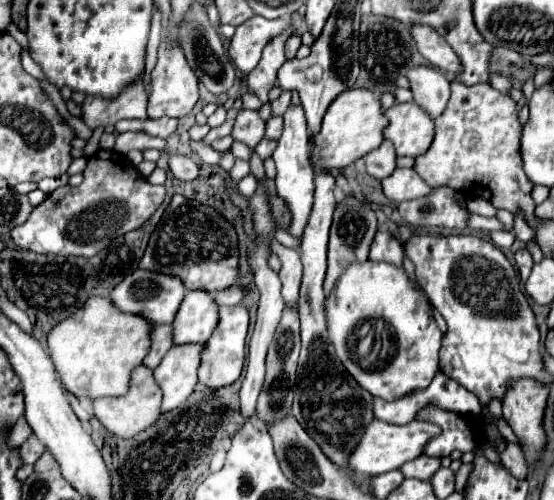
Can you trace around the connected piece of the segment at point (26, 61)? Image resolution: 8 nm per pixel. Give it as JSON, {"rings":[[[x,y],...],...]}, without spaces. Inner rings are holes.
{"rings":[[[22,49],[21,64],[24,70],[28,72],[34,78],[40,81],[44,80],[44,81],[49,82],[45,74],[43,73],[41,67],[37,63],[34,62],[34,60],[31,58],[30,53],[25,49]]]}

